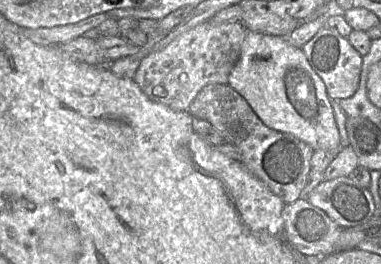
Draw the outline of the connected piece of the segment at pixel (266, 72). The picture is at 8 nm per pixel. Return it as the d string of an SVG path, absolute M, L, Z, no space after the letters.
M247 31L240 58L229 75L227 85L248 102L258 118L270 129L292 135L314 150L342 149L332 99L324 82L310 66L303 50L292 46L286 38Z

